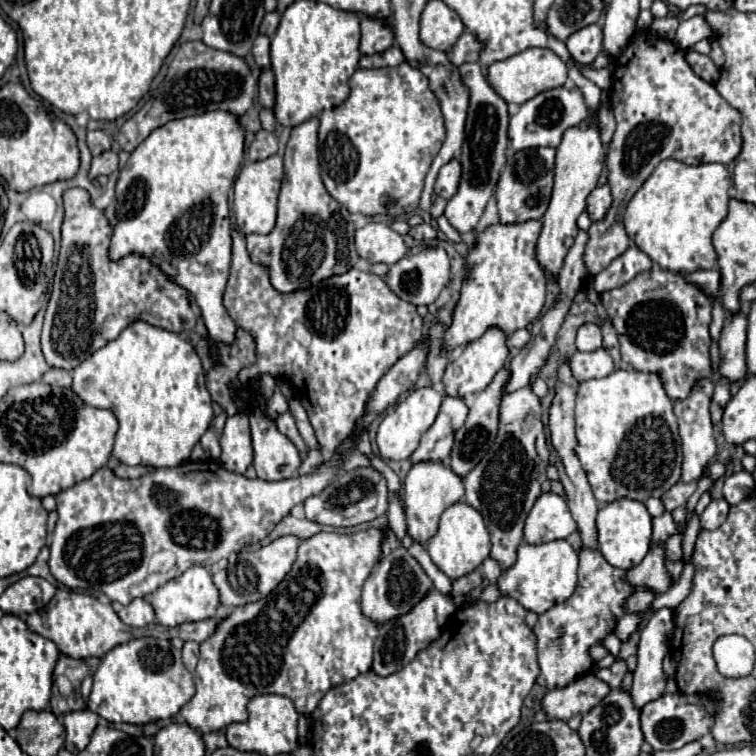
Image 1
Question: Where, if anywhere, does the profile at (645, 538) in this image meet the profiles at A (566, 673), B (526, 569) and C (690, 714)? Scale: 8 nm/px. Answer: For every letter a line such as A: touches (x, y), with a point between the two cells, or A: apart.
A: touches (609, 562)
B: apart
C: apart

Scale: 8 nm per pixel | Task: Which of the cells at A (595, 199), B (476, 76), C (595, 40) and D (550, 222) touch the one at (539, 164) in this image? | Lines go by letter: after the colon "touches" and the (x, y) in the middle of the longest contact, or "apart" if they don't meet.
A: apart
B: touches (498, 178)
C: apart
D: touches (552, 183)

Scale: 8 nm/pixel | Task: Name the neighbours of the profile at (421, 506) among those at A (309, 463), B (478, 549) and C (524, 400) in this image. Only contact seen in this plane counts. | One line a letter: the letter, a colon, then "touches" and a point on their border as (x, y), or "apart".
A: apart
B: touches (439, 520)
C: touches (463, 488)

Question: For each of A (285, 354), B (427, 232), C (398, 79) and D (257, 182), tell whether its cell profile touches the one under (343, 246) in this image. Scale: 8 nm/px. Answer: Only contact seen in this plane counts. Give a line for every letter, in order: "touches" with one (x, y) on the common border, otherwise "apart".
A: touches (296, 290)
B: apart
C: touches (320, 170)
D: touches (277, 203)

